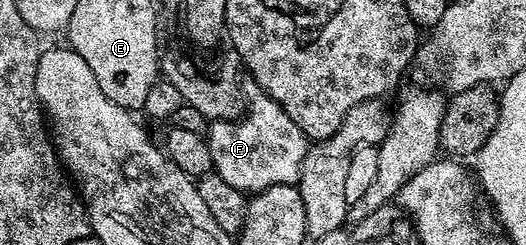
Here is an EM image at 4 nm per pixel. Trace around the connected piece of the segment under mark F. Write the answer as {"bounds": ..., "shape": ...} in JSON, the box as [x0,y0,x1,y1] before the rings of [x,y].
{"bounds":[205,82,308,193],"shape":[[[243,82],[242,94],[244,114],[237,119],[213,120],[209,124],[210,131],[205,132],[206,143],[214,162],[213,174],[224,177],[228,185],[244,193],[266,191],[272,185],[297,184],[308,150],[305,133],[257,83]]]}

